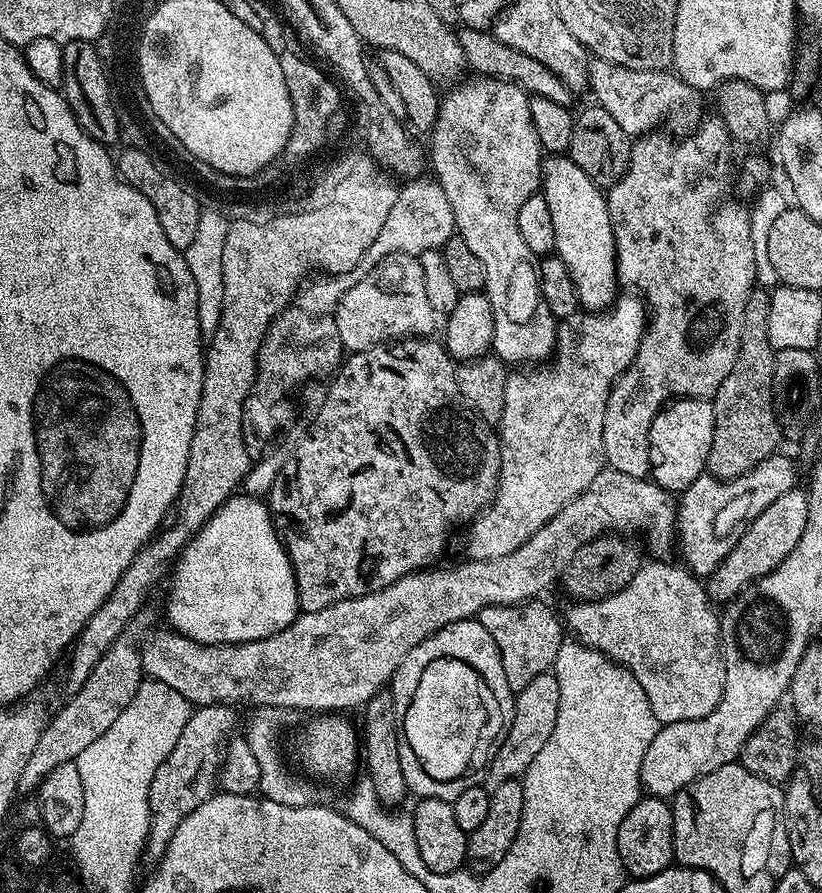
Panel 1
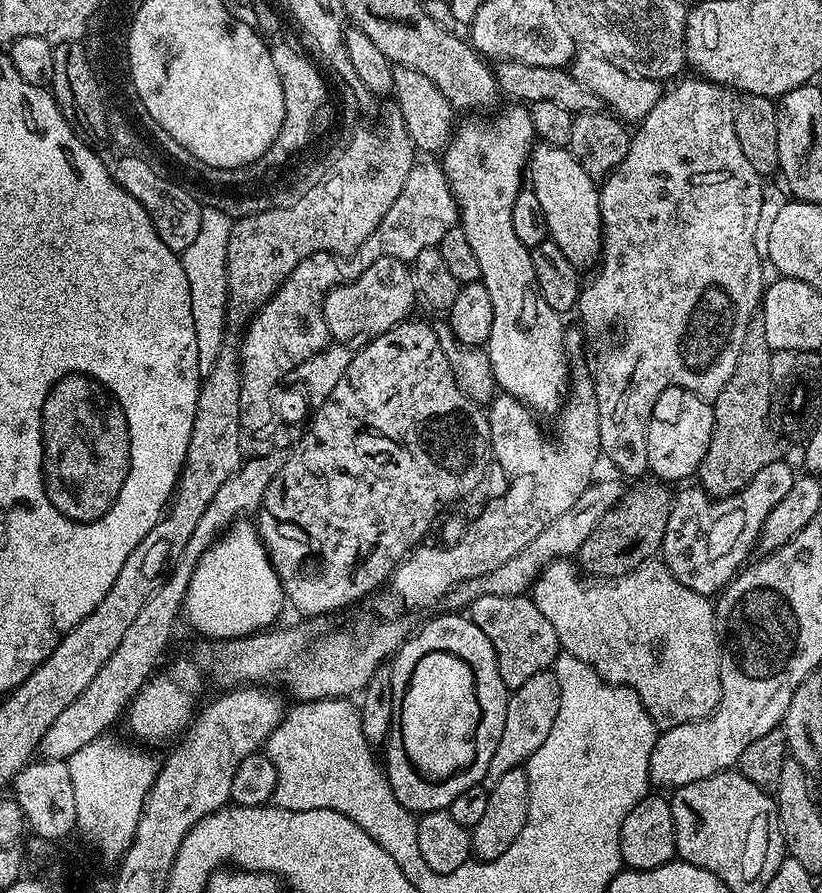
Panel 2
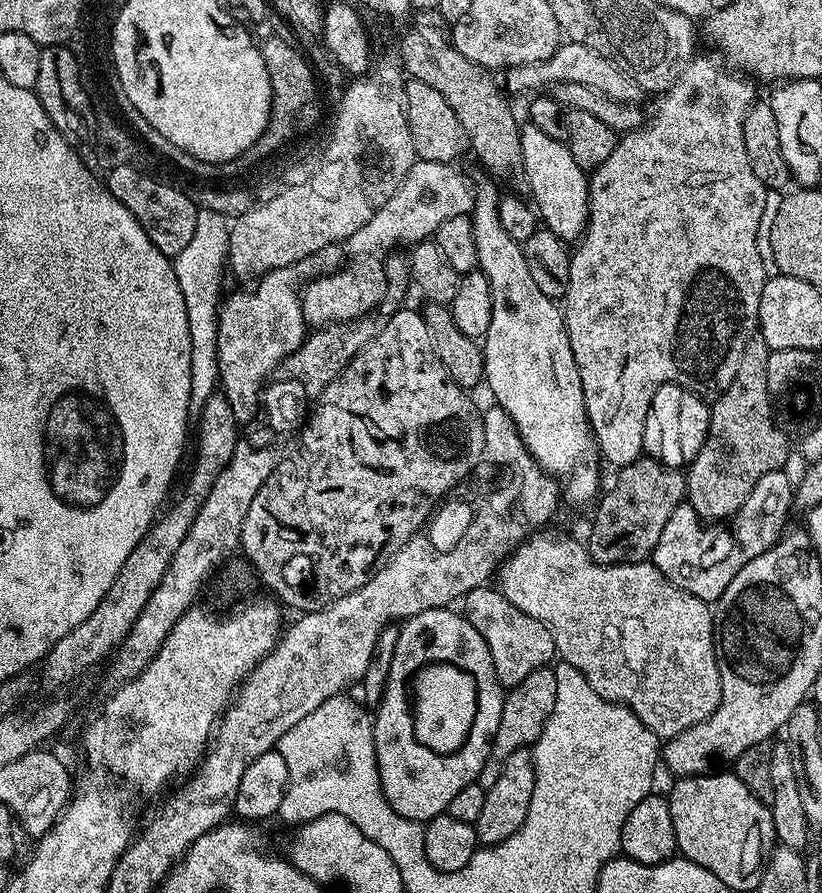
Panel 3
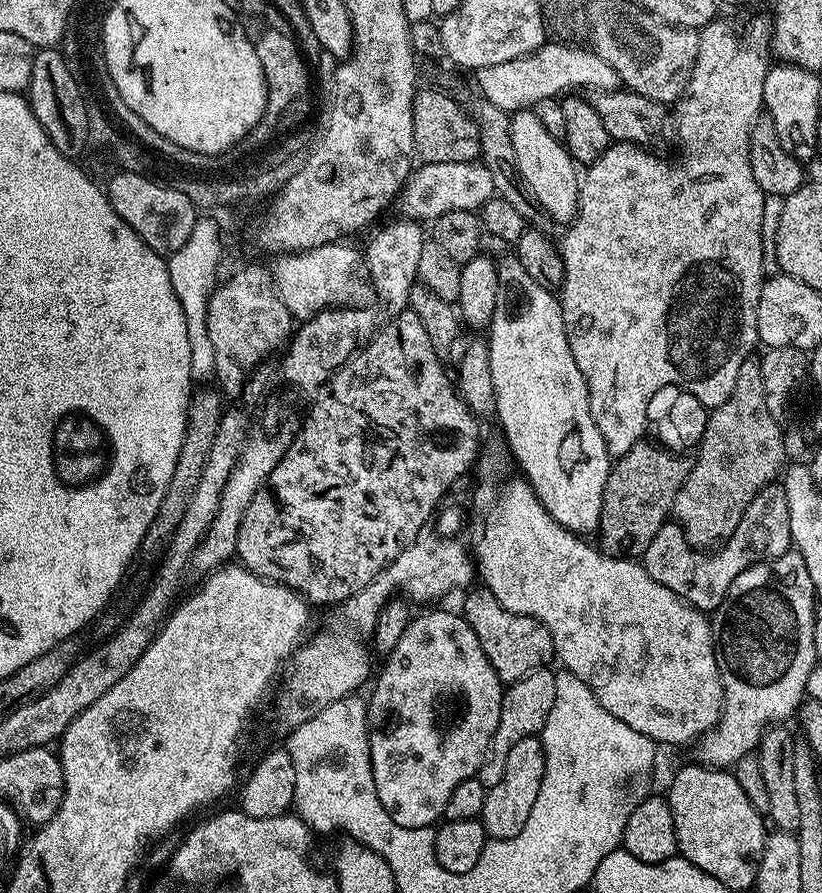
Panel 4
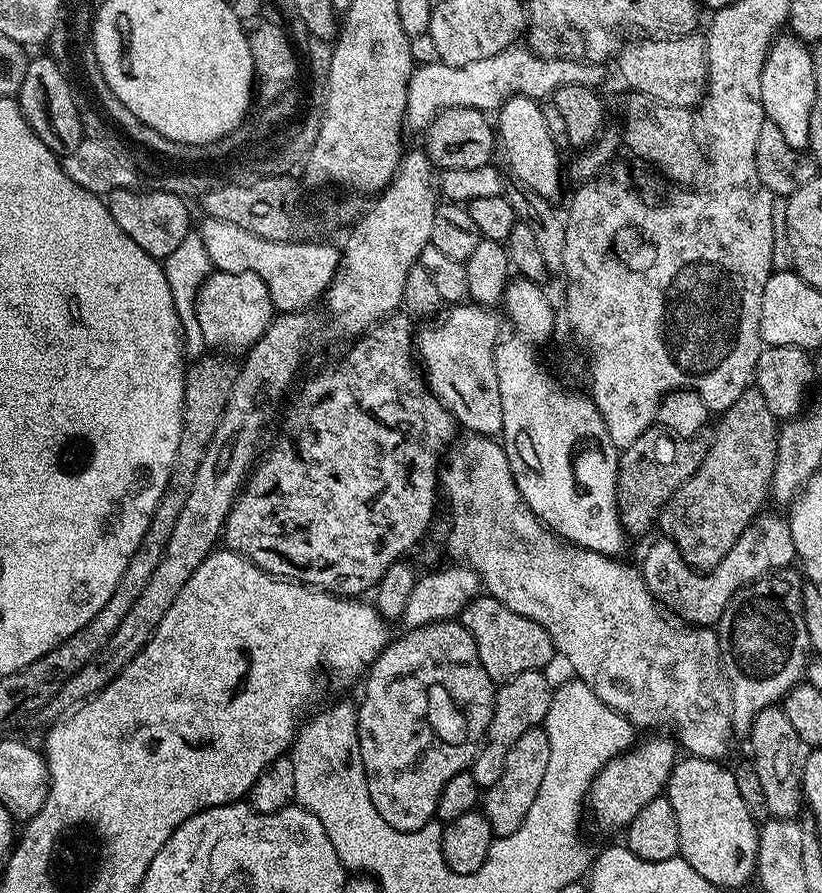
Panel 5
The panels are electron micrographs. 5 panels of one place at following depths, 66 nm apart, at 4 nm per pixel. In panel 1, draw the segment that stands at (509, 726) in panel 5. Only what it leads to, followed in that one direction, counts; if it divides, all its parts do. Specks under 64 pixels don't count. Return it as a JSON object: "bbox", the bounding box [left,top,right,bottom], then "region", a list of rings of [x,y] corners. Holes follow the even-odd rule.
{"bbox":[486,672,558,789],"region":[[[552,672],[538,674],[538,678],[531,680],[521,692],[515,693],[515,698],[510,730],[488,767],[486,784],[489,789],[502,786],[502,782],[520,780],[530,762],[534,762],[538,750],[542,750],[542,742],[554,734],[554,726],[558,722],[558,678]]]}

